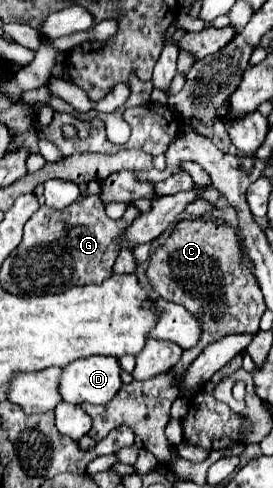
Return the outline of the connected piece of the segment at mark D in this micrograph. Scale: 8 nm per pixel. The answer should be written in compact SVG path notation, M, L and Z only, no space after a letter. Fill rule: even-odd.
M95 355L63 367L61 397L67 403L105 405L121 389L121 363L117 357Z

